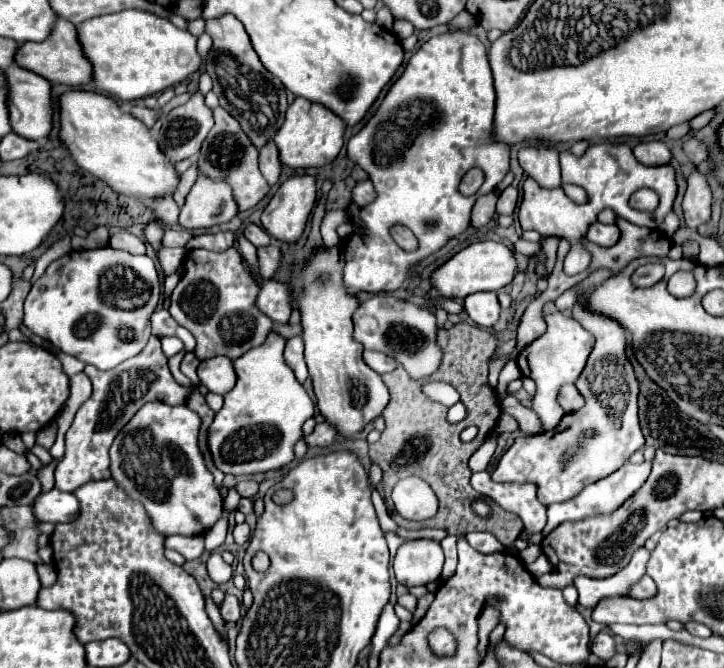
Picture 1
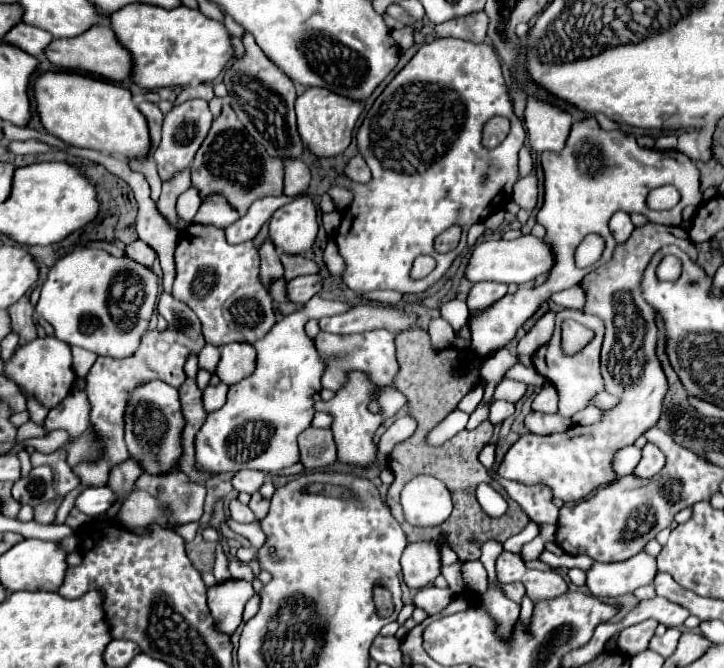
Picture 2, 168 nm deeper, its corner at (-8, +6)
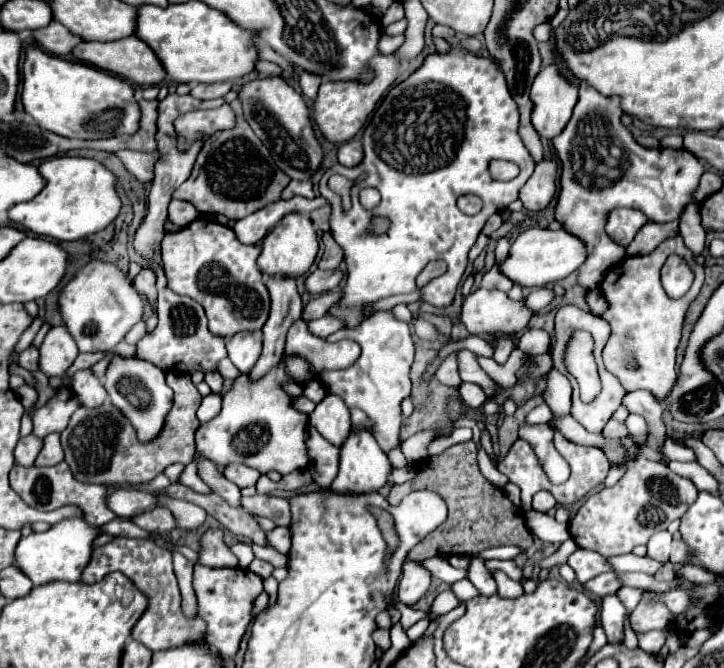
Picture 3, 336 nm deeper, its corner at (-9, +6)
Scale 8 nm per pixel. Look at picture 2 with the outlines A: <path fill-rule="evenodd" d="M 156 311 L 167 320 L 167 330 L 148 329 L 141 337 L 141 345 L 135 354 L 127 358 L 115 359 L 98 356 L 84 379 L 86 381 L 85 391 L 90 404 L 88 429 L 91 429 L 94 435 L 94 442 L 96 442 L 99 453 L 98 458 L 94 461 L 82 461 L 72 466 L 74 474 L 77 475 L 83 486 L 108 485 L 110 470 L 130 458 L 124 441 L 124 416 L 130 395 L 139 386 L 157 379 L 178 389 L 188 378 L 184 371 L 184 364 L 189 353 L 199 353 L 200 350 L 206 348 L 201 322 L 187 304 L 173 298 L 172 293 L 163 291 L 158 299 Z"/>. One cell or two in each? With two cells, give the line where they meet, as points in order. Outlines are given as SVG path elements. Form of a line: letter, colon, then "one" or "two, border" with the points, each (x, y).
A: one

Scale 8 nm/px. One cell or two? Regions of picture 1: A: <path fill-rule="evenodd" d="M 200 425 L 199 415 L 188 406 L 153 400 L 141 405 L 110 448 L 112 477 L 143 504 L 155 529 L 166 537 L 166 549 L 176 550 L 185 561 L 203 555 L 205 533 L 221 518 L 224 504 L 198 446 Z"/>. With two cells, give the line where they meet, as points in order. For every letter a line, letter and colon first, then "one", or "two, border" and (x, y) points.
A: two, border (204, 535), (199, 533), (194, 535), (174, 533), (166, 537)

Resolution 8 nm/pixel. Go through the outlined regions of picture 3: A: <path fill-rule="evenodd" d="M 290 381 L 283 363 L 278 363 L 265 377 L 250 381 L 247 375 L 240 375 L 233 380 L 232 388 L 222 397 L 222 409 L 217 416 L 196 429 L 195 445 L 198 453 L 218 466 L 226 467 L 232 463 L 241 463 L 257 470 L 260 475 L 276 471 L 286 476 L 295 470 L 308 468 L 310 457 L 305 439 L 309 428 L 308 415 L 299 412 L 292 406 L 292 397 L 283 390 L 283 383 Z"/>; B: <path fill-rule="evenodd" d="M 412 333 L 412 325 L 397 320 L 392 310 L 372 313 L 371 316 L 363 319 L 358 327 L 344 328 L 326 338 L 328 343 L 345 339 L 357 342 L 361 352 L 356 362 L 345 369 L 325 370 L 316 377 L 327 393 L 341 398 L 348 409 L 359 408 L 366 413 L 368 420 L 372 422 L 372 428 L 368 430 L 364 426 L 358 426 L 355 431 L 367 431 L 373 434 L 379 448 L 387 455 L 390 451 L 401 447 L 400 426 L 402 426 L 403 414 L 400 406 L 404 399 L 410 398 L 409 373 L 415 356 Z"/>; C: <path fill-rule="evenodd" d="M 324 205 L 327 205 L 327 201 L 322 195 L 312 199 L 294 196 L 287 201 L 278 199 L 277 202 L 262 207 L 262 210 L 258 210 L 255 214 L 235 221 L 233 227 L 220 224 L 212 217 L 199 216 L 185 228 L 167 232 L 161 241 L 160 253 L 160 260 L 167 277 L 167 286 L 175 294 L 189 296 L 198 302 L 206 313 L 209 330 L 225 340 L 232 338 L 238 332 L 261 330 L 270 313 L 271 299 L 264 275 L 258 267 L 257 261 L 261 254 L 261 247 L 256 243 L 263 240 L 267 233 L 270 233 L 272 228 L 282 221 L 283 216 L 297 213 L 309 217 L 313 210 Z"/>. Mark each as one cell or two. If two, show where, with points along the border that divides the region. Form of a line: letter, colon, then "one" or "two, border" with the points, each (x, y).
A: one
B: one
C: two, border (232, 227), (231, 229), (240, 241), (256, 245)

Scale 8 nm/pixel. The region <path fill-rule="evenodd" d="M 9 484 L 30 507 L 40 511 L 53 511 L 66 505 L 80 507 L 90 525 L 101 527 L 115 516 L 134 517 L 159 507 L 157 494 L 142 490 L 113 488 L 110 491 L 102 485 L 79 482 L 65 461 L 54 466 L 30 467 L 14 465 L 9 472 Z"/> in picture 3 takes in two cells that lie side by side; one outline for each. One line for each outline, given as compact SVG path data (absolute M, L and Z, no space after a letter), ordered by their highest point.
M65 461L54 466L30 467L14 465L9 472L9 484L30 507L40 511L53 511L66 505L80 507L90 525L101 527L112 521L116 514L107 507L109 490L102 485L79 482Z
M113 488L107 493L107 507L117 516L134 517L159 507L159 498L142 490Z

